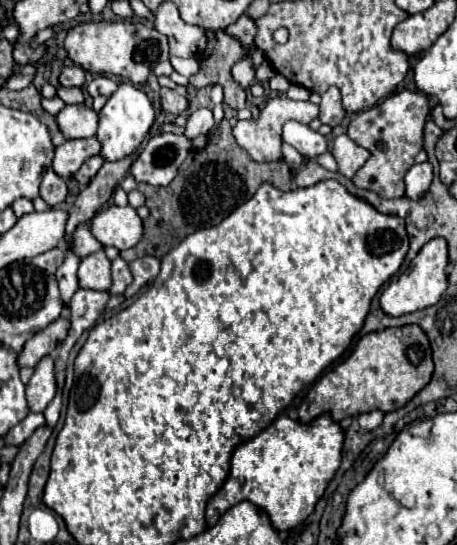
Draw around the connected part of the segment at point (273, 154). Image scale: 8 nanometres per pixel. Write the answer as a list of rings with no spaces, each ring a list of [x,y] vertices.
[[[277,96],[267,102],[267,106],[261,110],[259,120],[237,120],[233,128],[233,136],[237,138],[239,146],[249,152],[249,156],[255,162],[275,162],[281,158],[281,126],[287,120],[297,120],[303,124],[309,124],[313,118],[317,118],[319,106],[311,102],[293,102],[285,96]]]

